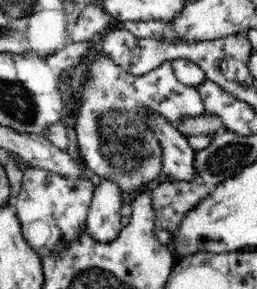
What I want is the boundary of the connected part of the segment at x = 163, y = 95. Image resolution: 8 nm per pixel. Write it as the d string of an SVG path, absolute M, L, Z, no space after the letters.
M100 52L89 71L85 71L85 90L81 91L81 109L74 128L81 165L101 179L115 181L121 192L132 193L157 179L163 169L160 143L142 115L146 111L160 113L178 129L185 116L203 115L206 108L196 86L177 80L172 61L165 61L146 75L134 75Z

